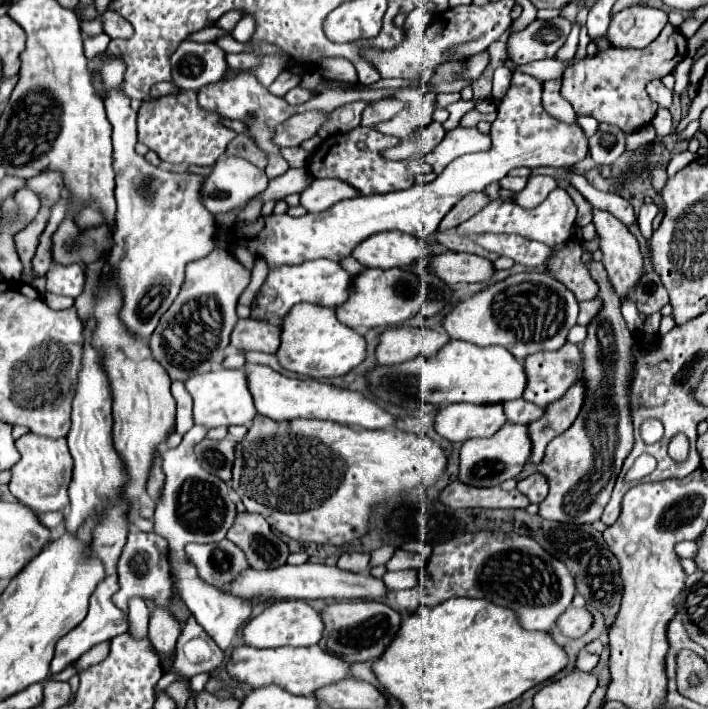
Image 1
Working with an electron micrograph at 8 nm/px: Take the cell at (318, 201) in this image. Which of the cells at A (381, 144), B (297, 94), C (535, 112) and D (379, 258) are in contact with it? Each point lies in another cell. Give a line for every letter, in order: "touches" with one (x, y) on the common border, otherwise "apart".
A: touches (341, 181)
B: apart
C: touches (332, 205)
D: apart

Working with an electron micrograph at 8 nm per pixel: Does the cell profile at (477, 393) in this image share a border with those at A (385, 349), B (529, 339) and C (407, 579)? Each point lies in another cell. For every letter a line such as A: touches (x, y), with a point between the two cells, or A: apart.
A: touches (415, 358)
B: touches (489, 345)
C: apart

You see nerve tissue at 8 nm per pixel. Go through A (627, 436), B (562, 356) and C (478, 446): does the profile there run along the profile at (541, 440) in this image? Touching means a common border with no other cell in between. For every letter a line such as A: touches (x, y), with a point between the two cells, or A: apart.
A: touches (565, 430)
B: touches (563, 394)
C: touches (531, 443)

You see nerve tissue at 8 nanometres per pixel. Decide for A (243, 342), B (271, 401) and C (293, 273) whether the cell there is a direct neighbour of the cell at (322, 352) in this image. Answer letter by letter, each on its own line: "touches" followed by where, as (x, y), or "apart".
A: touches (280, 338)
B: touches (313, 378)
C: touches (309, 303)

